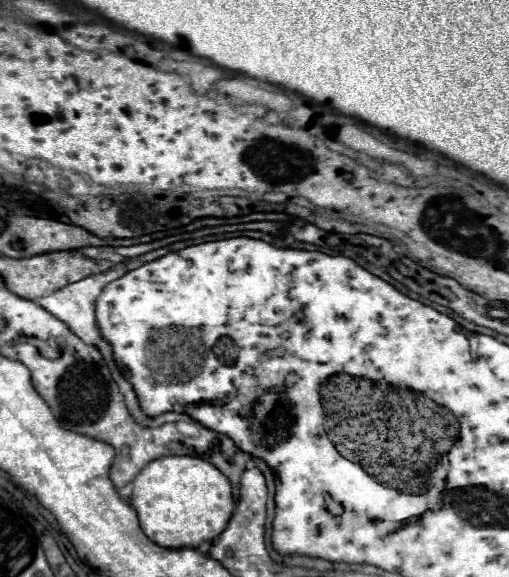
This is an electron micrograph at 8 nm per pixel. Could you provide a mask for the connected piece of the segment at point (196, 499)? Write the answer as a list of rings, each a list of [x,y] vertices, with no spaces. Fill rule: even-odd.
[[[164,456],[164,458],[152,460],[134,478],[134,490],[130,496],[130,504],[138,512],[140,528],[158,546],[198,548],[202,542],[210,542],[224,532],[224,528],[232,516],[232,510],[234,510],[234,496],[232,496],[232,486],[228,482],[228,478],[224,478],[224,474],[210,462],[206,462],[198,456]]]

